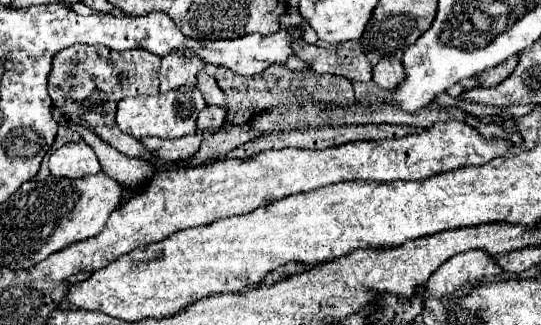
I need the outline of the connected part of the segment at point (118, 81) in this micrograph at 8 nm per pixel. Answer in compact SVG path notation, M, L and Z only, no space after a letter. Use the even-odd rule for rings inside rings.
M76 44L72 48L60 50L54 56L52 72L48 78L48 94L52 98L52 104L62 110L62 114L70 122L78 122L80 126L92 130L98 138L102 138L108 146L116 148L118 152L130 156L148 160L152 164L152 158L148 158L148 150L144 150L144 144L128 134L124 134L116 122L116 106L126 96L140 96L140 94L158 94L158 70L160 70L160 58L154 54L148 54L146 50L108 50L104 46L86 46Z

